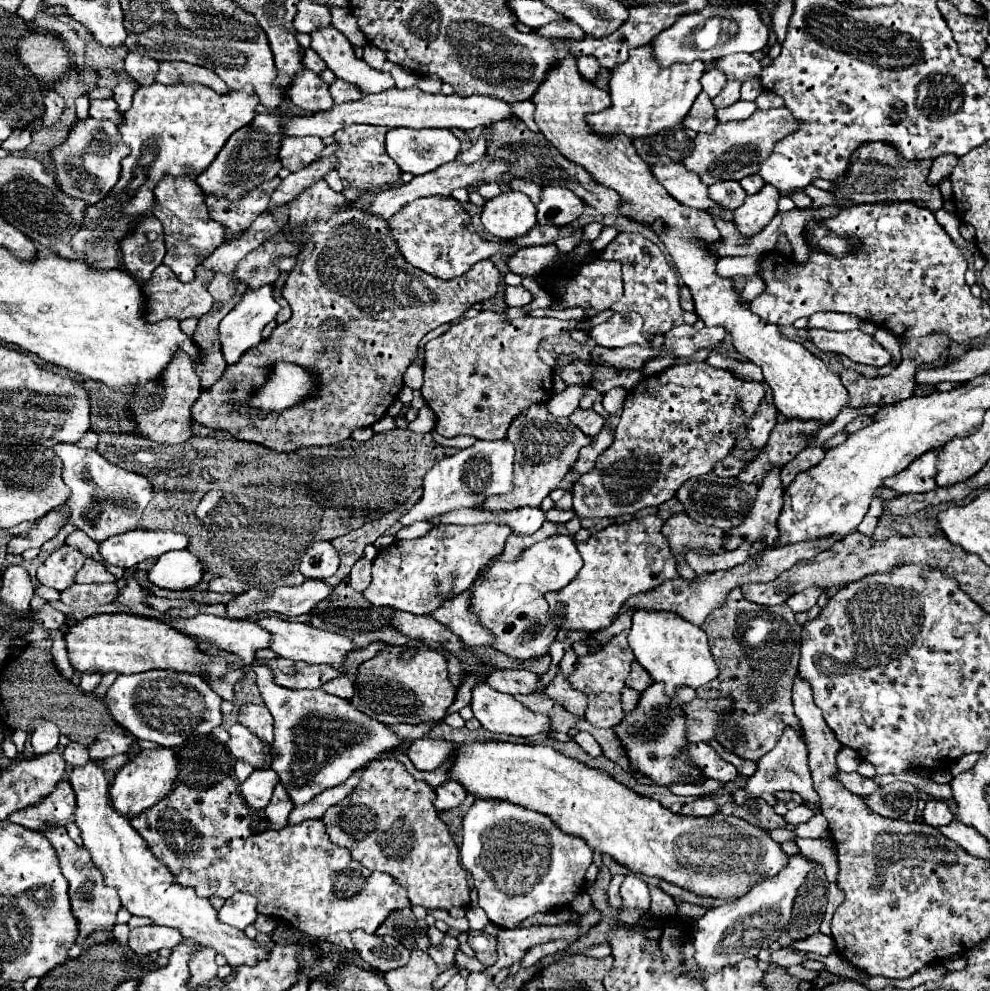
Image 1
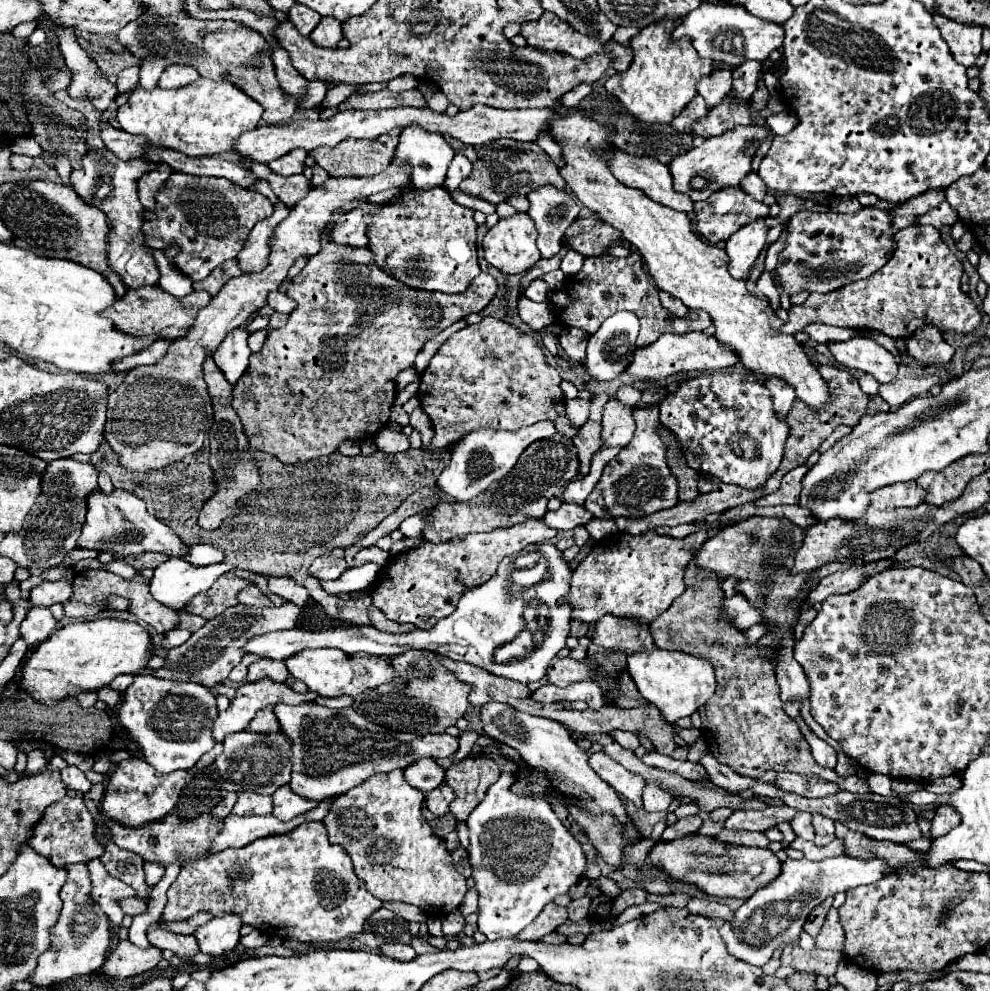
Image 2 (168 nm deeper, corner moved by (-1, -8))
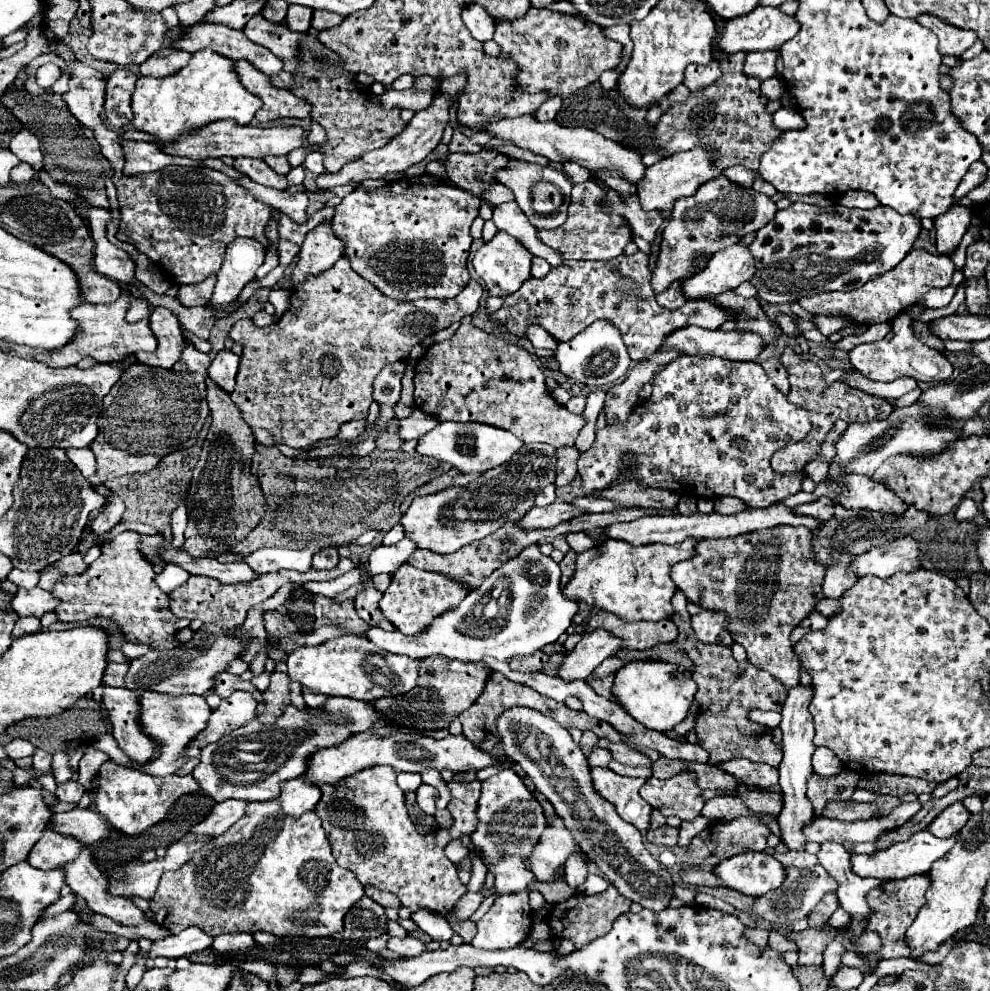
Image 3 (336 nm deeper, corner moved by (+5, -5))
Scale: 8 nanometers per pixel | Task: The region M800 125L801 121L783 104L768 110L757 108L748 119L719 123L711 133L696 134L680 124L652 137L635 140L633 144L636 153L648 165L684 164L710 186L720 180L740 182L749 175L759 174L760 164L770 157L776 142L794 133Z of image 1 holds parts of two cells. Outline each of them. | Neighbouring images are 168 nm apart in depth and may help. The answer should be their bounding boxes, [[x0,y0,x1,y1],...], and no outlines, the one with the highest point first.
[[682,104,801,185],[633,124,697,165]]

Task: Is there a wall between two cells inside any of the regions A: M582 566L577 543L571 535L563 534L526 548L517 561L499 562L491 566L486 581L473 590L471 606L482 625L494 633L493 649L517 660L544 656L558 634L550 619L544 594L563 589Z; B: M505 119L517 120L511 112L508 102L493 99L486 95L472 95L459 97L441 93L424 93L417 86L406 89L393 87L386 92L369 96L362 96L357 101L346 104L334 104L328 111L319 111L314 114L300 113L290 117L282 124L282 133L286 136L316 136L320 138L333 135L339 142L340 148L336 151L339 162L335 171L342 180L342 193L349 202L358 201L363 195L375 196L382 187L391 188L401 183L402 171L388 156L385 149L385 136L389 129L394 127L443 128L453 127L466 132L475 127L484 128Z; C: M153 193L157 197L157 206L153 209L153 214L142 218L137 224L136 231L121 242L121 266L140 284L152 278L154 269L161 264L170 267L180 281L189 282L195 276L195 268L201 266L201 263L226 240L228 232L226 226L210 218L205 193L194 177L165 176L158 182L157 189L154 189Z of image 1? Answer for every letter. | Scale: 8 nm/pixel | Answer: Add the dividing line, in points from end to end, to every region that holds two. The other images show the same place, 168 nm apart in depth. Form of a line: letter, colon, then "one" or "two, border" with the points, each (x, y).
A: one
B: two, border (389, 128), (369, 123), (354, 123), (339, 129), (334, 135)
C: two, border (152, 214), (159, 220), (163, 228), (165, 245), (165, 254), (162, 258), (163, 263)

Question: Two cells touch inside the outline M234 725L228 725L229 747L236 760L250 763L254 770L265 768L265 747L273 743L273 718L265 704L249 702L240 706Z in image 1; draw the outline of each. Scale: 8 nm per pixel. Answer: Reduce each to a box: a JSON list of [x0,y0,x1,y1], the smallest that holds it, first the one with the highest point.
[[235,702,273,748],[227,721,266,770]]

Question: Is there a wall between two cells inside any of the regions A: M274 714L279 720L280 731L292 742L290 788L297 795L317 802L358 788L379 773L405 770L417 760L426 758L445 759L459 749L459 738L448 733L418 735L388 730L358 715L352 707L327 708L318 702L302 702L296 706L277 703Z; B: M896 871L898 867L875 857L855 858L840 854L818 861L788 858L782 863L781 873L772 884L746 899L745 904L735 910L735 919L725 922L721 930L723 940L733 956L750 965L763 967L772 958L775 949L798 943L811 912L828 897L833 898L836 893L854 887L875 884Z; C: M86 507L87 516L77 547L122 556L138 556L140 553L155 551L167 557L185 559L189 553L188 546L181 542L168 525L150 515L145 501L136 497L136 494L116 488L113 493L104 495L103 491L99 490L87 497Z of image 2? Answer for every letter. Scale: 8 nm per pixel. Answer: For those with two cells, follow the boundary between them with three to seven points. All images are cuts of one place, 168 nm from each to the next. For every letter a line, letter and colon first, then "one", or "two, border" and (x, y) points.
A: one
B: one
C: one

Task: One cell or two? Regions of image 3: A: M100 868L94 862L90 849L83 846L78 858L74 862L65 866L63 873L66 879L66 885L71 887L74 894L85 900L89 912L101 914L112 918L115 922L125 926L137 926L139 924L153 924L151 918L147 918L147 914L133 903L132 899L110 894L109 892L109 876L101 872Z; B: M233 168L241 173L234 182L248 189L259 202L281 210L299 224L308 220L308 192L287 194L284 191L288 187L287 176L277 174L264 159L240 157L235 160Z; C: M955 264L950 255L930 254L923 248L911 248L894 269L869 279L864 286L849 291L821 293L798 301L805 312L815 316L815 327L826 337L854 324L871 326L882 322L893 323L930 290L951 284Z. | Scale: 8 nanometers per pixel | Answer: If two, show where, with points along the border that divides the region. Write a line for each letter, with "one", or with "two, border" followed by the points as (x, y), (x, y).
A: one
B: two, border (241, 174), (243, 173), (257, 183), (283, 191)
C: two, border (814, 315), (831, 314), (847, 318), (852, 323)

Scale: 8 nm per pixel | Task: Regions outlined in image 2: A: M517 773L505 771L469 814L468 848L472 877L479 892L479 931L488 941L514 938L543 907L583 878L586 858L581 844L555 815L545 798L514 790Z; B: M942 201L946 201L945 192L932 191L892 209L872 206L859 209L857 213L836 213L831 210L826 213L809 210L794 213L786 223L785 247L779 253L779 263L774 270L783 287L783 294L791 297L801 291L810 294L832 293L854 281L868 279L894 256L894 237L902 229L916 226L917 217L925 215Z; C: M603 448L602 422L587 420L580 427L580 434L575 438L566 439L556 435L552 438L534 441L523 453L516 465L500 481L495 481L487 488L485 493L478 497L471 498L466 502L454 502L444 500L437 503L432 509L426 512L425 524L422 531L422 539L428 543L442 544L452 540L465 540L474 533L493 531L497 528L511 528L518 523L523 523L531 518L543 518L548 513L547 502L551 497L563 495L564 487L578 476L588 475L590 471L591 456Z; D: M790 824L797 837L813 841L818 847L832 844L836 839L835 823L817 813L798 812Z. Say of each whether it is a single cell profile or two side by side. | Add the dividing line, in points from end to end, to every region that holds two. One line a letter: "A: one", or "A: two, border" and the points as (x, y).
A: one
B: one
C: two, border (572, 440), (578, 461), (577, 472), (579, 474)
D: two, border (812, 814), (811, 821), (814, 829), (812, 840)

